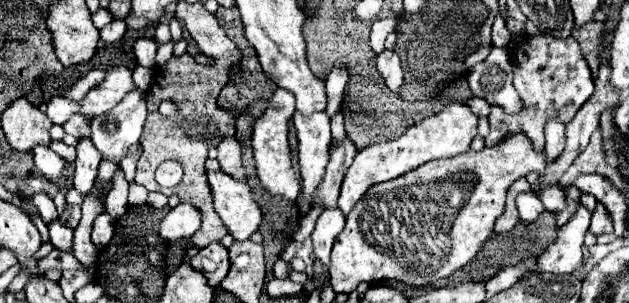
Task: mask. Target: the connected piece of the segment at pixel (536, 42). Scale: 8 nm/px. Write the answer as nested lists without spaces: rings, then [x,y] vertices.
[[[521,38],[517,48],[513,50],[513,70],[515,70],[515,88],[525,104],[523,112],[517,116],[509,116],[501,112],[501,108],[491,108],[489,124],[491,132],[485,138],[485,146],[497,146],[503,138],[511,134],[525,134],[531,140],[536,151],[545,146],[543,128],[551,118],[566,118],[570,122],[583,102],[593,94],[593,78],[591,70],[581,54],[579,42],[569,38]]]

